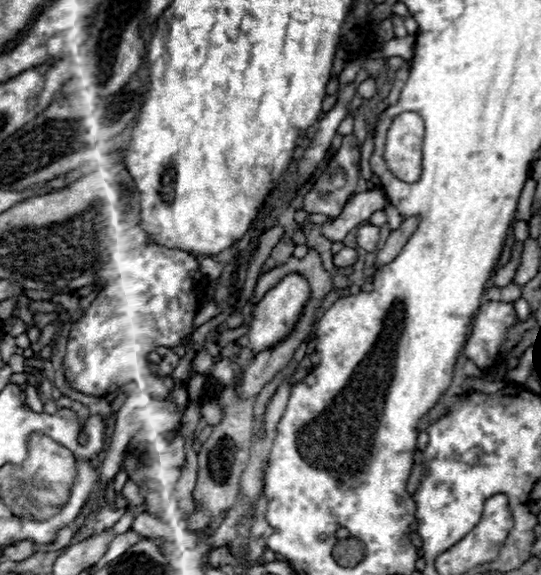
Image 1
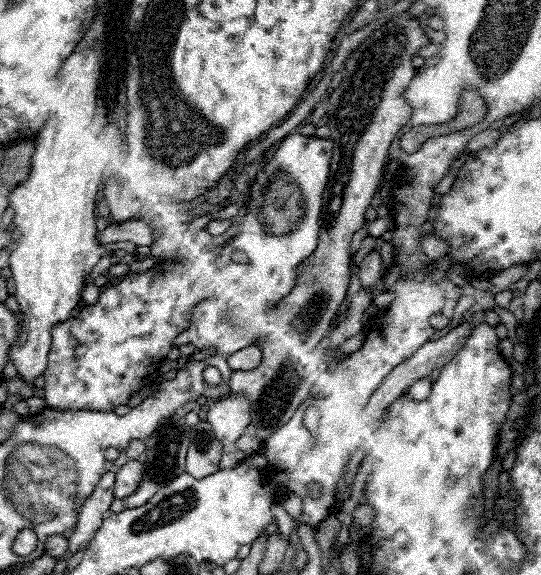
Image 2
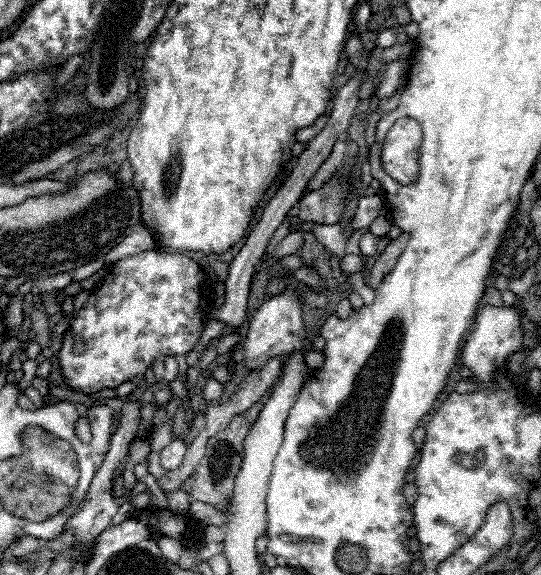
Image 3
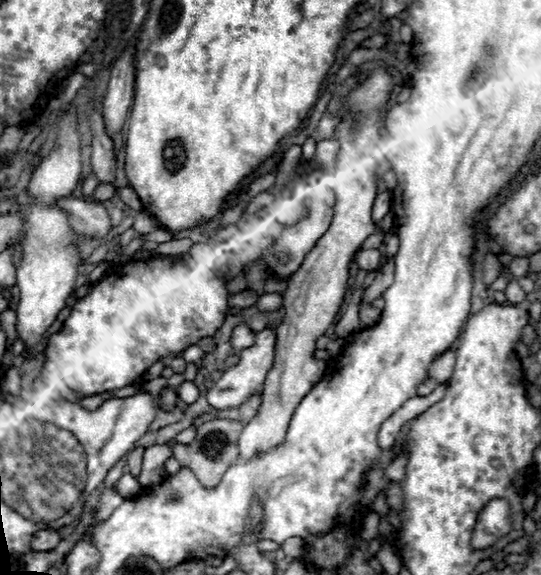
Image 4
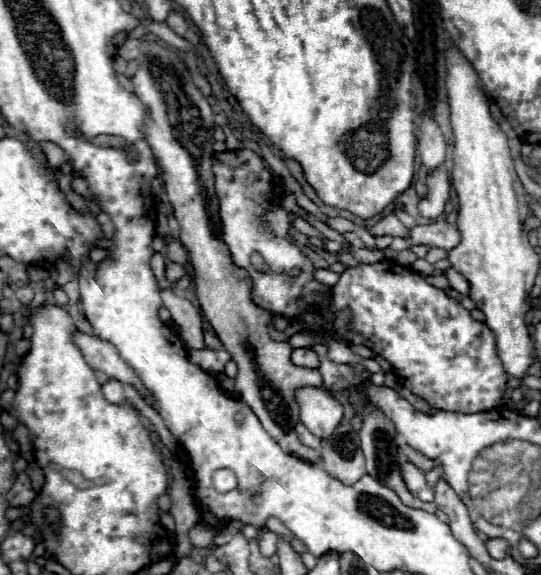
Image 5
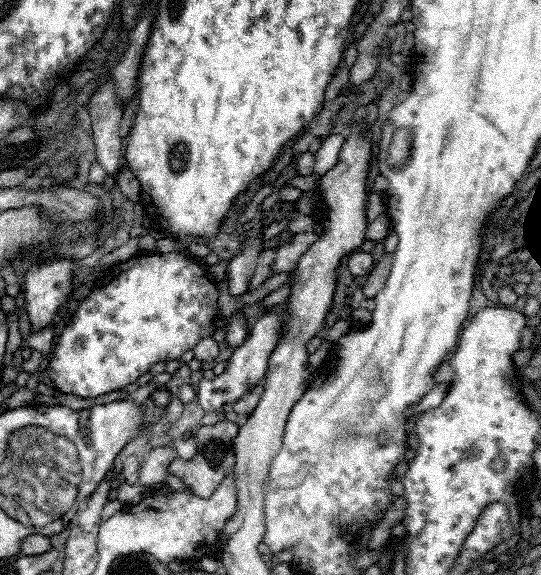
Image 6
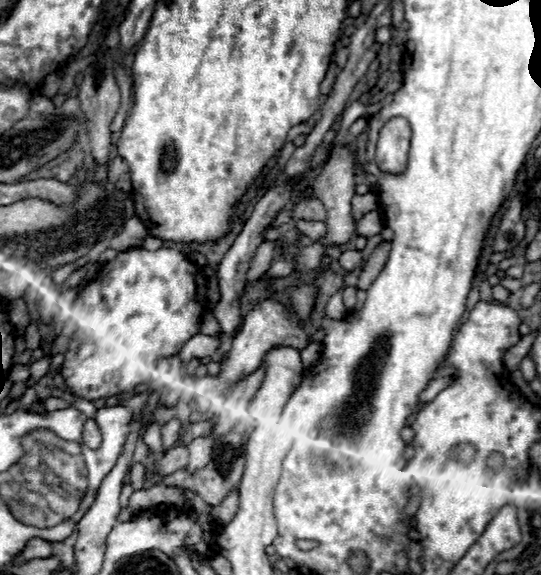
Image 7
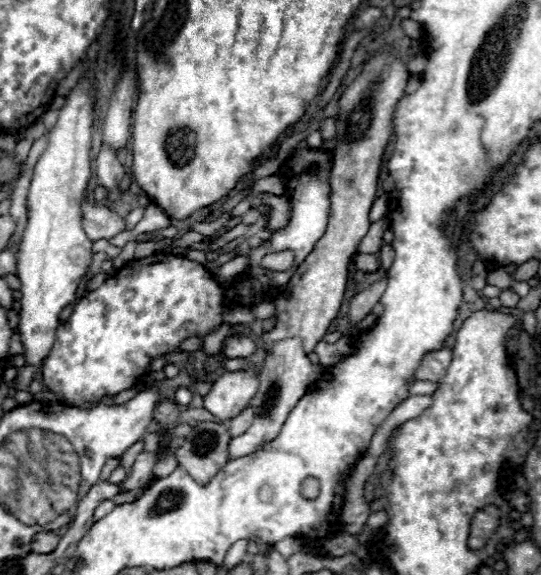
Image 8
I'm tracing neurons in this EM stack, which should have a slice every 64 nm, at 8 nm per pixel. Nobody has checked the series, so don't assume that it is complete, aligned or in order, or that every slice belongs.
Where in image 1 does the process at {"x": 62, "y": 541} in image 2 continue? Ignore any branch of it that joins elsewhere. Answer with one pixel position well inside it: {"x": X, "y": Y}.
{"x": 22, "y": 551}

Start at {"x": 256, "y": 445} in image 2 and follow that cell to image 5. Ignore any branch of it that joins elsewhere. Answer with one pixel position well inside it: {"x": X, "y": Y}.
{"x": 304, "y": 437}

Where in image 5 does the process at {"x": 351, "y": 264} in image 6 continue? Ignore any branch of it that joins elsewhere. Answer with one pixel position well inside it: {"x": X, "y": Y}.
{"x": 173, "y": 272}

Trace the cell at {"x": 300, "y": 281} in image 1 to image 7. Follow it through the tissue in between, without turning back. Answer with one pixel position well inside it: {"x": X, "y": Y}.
{"x": 269, "y": 325}

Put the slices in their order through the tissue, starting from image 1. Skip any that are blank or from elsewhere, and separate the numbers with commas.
1, 3, 7, 6, 4, 8, 5, 2

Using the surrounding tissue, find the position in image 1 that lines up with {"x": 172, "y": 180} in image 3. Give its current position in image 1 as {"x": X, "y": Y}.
{"x": 171, "y": 174}

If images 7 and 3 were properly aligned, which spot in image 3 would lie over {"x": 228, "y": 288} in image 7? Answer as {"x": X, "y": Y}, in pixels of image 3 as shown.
{"x": 235, "y": 291}

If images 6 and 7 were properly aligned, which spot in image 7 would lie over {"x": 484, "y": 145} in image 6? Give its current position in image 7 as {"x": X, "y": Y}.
{"x": 477, "y": 142}

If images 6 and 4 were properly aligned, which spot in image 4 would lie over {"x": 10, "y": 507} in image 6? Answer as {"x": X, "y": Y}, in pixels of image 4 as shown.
{"x": 15, "y": 503}

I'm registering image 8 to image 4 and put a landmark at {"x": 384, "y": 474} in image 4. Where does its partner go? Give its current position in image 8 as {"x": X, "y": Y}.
{"x": 379, "y": 478}

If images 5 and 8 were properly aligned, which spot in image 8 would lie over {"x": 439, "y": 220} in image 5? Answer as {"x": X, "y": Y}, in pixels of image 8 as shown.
{"x": 107, "y": 213}

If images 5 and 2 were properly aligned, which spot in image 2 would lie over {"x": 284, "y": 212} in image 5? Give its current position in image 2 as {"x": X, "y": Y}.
{"x": 258, "y": 201}

